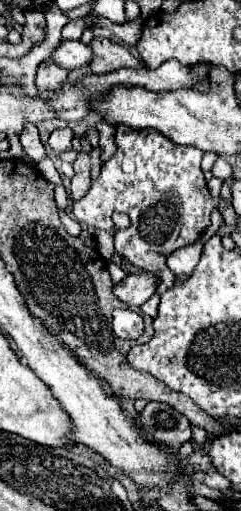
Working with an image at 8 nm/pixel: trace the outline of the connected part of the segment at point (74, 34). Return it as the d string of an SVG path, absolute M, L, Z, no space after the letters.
M71 20L65 28L63 28L63 40L77 40L81 34L83 34L83 30L85 30L85 24L81 22L81 20Z

